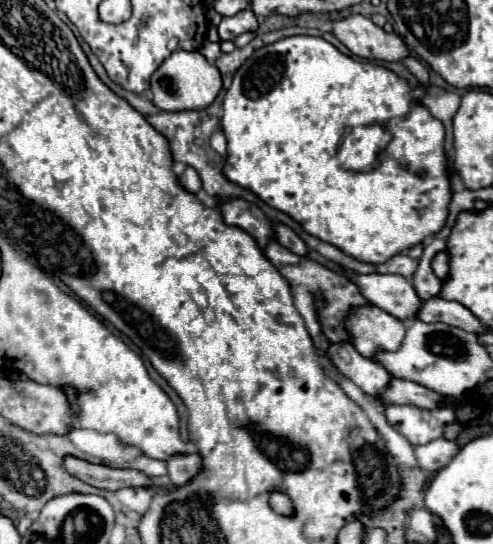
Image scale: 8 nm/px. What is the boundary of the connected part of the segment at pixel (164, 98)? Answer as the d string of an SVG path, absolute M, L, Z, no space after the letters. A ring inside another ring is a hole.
M174 51L150 77L152 103L162 111L200 111L214 103L222 89L222 77L214 63L200 51Z

